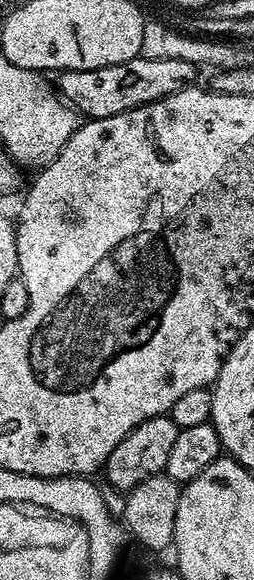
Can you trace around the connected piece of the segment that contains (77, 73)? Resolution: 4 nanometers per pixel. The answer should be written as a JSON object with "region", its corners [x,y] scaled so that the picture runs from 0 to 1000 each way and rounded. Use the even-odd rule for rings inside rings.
{"region":[[[559,95],[496,105],[488,112],[433,112],[409,119],[299,119],[244,128],[248,133],[228,152],[244,166],[280,172],[343,205],[378,202],[441,202],[461,195],[500,195],[520,188],[543,188],[555,181],[579,181],[677,160],[701,160],[736,124],[756,122],[760,112],[744,107],[701,105],[665,100],[571,100]]]}

